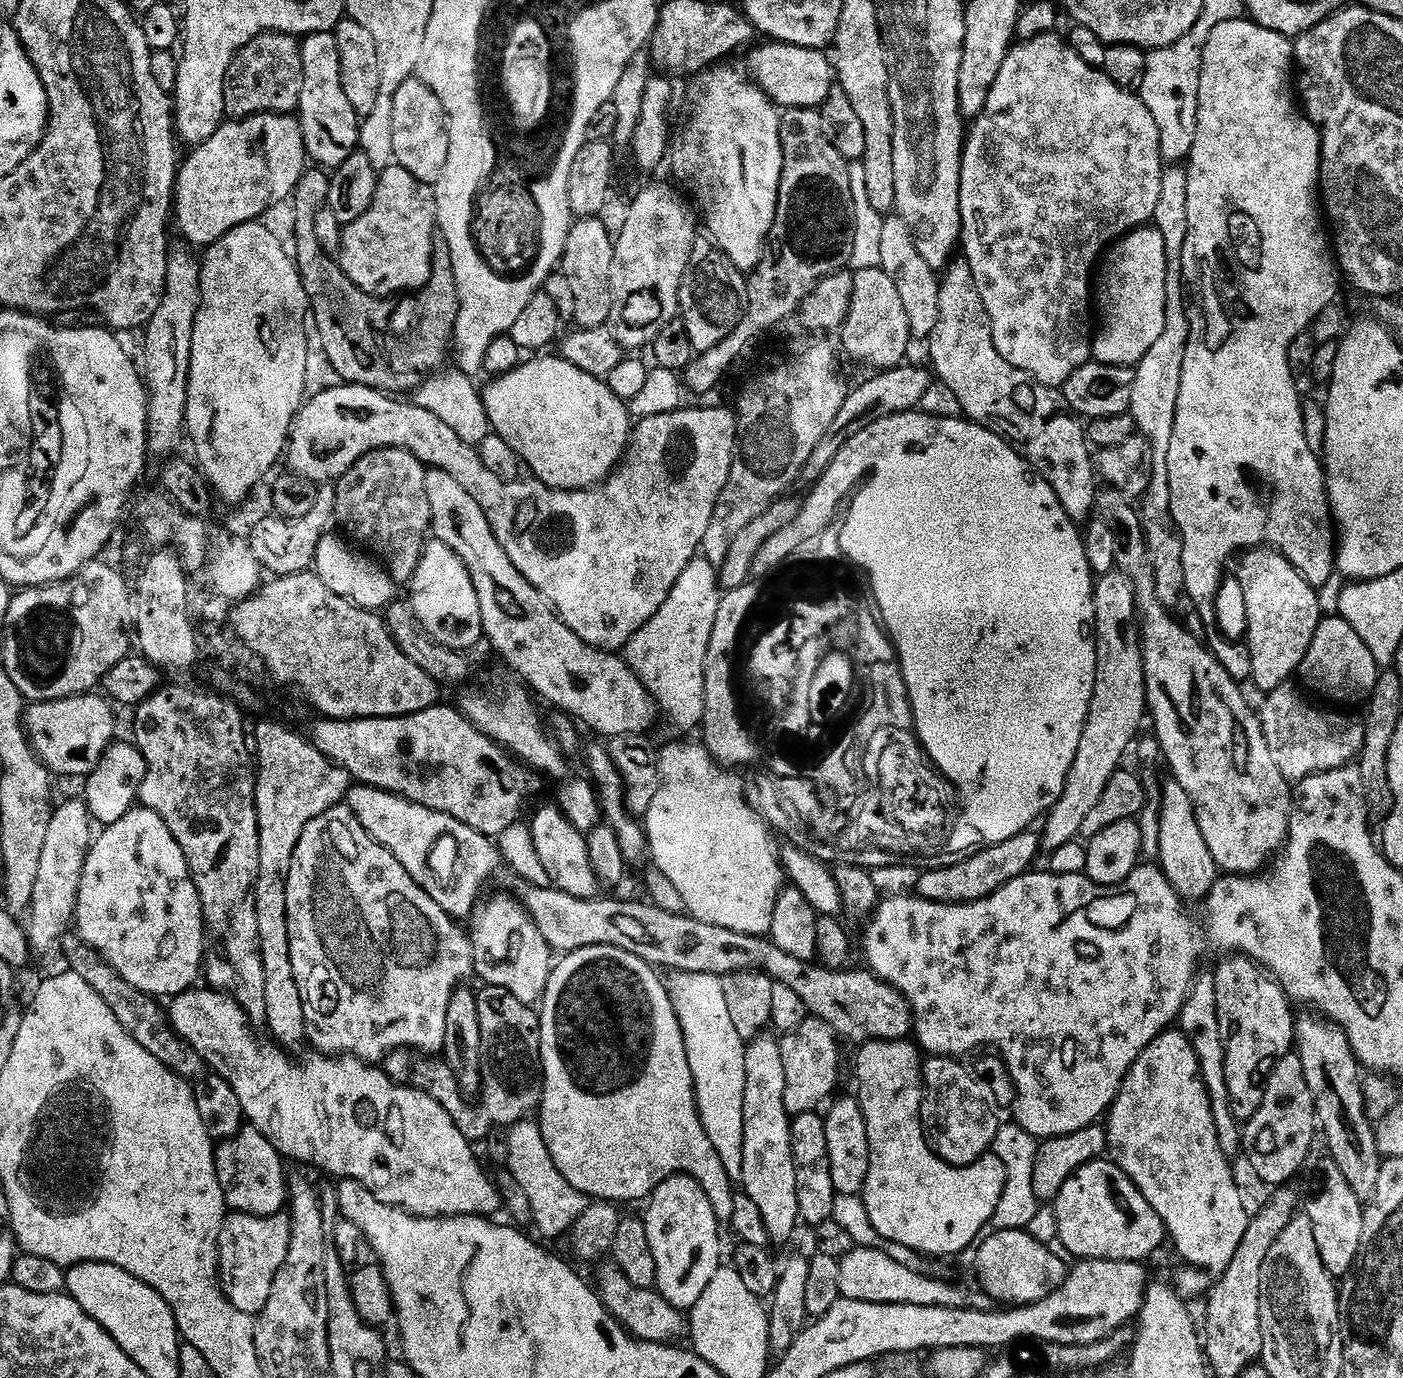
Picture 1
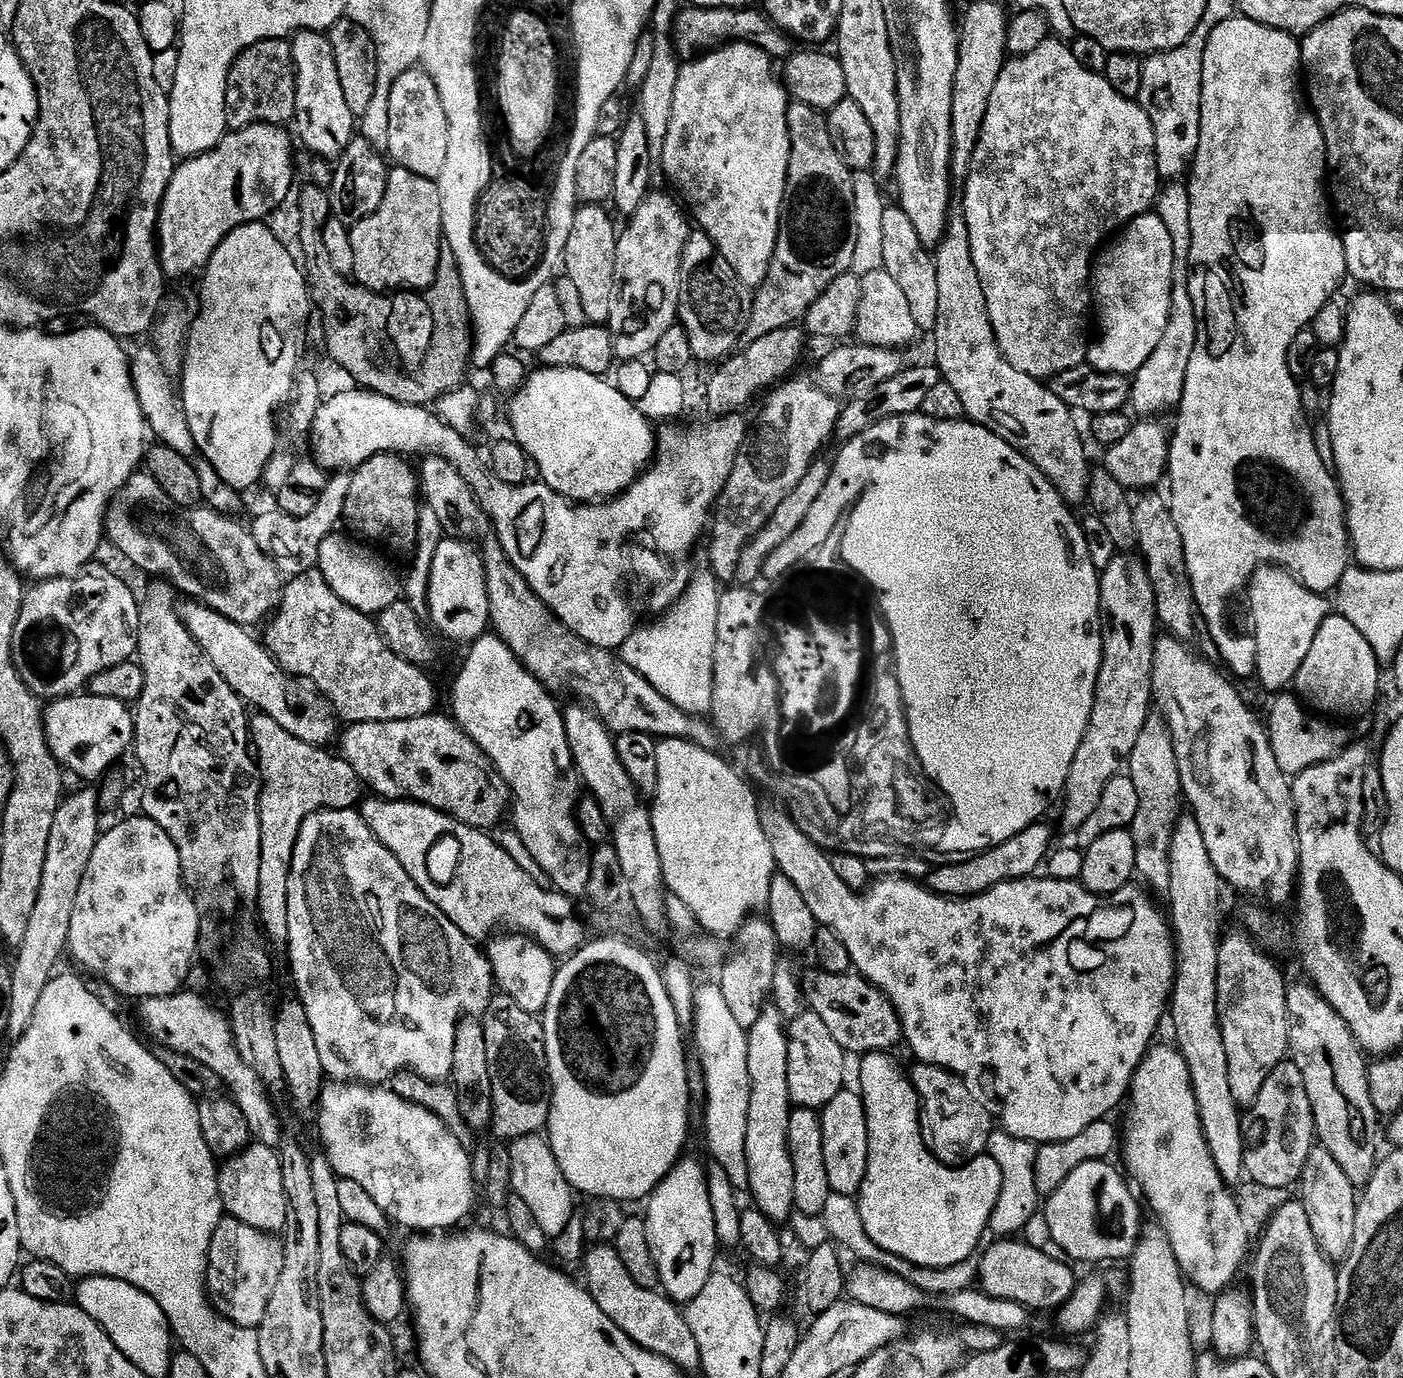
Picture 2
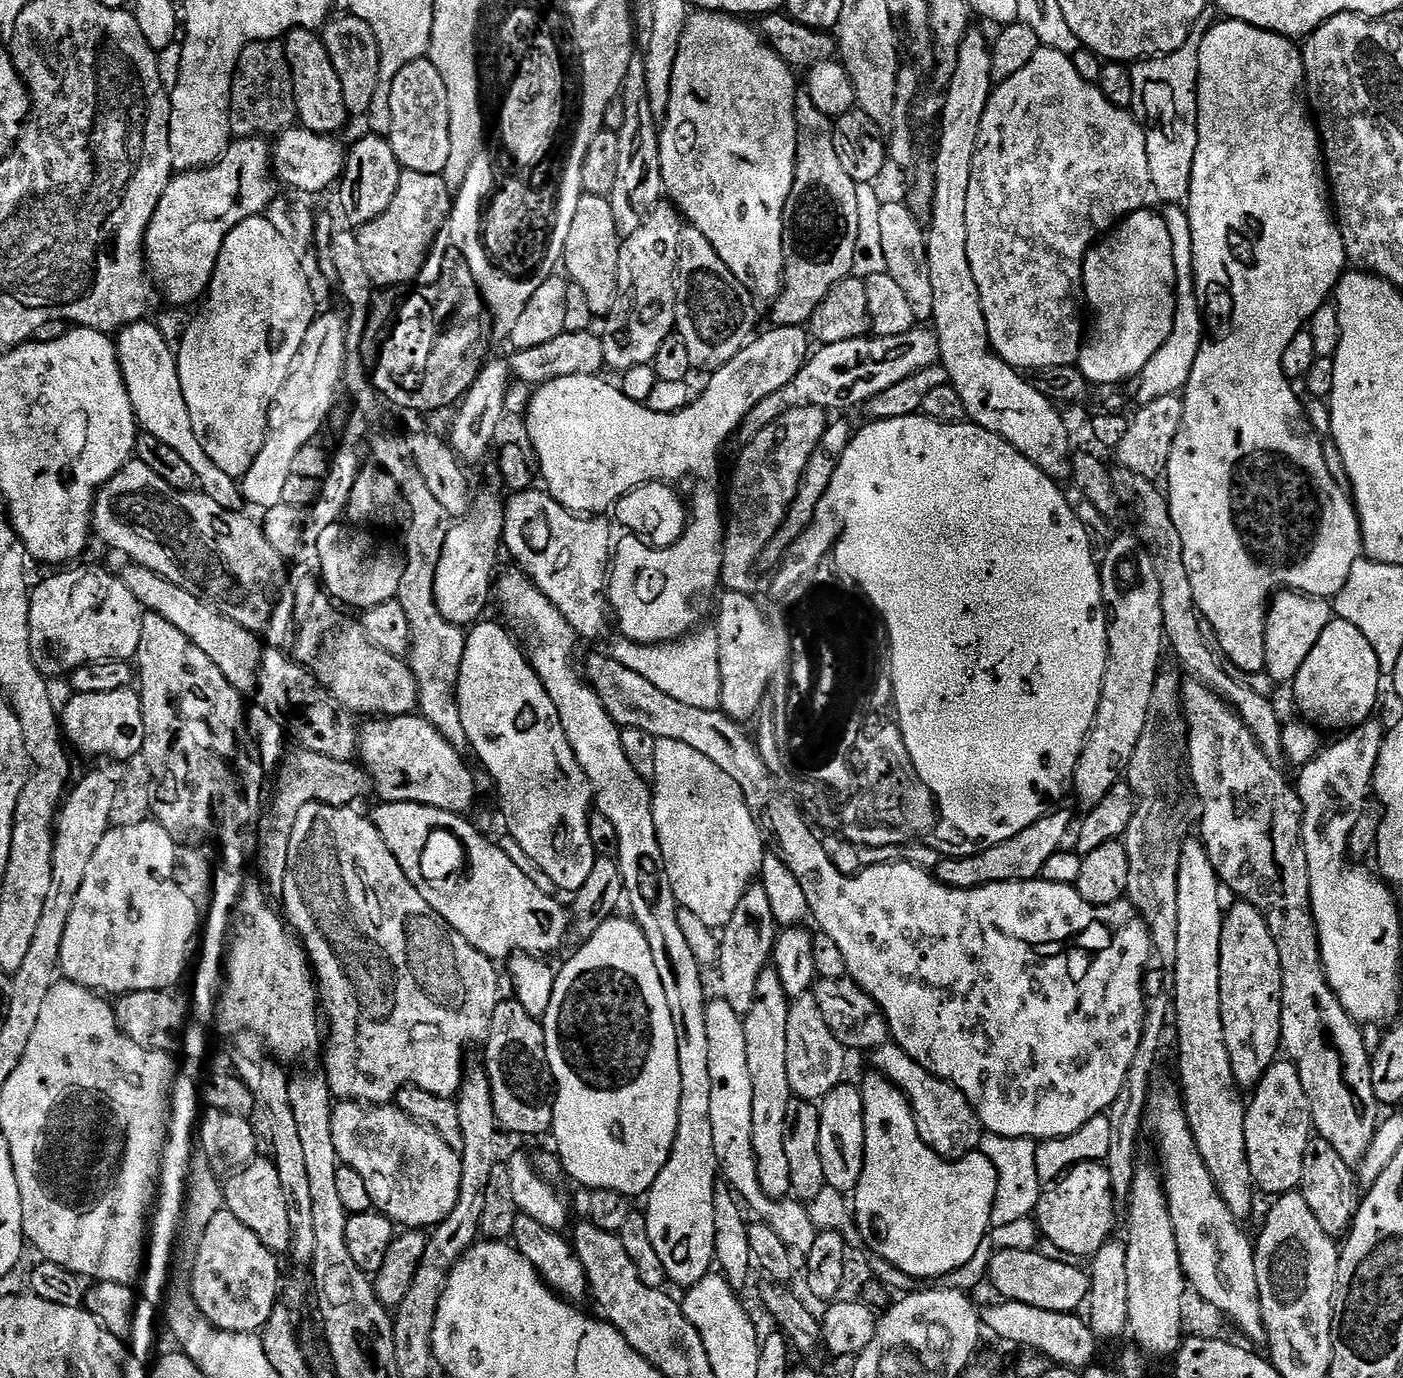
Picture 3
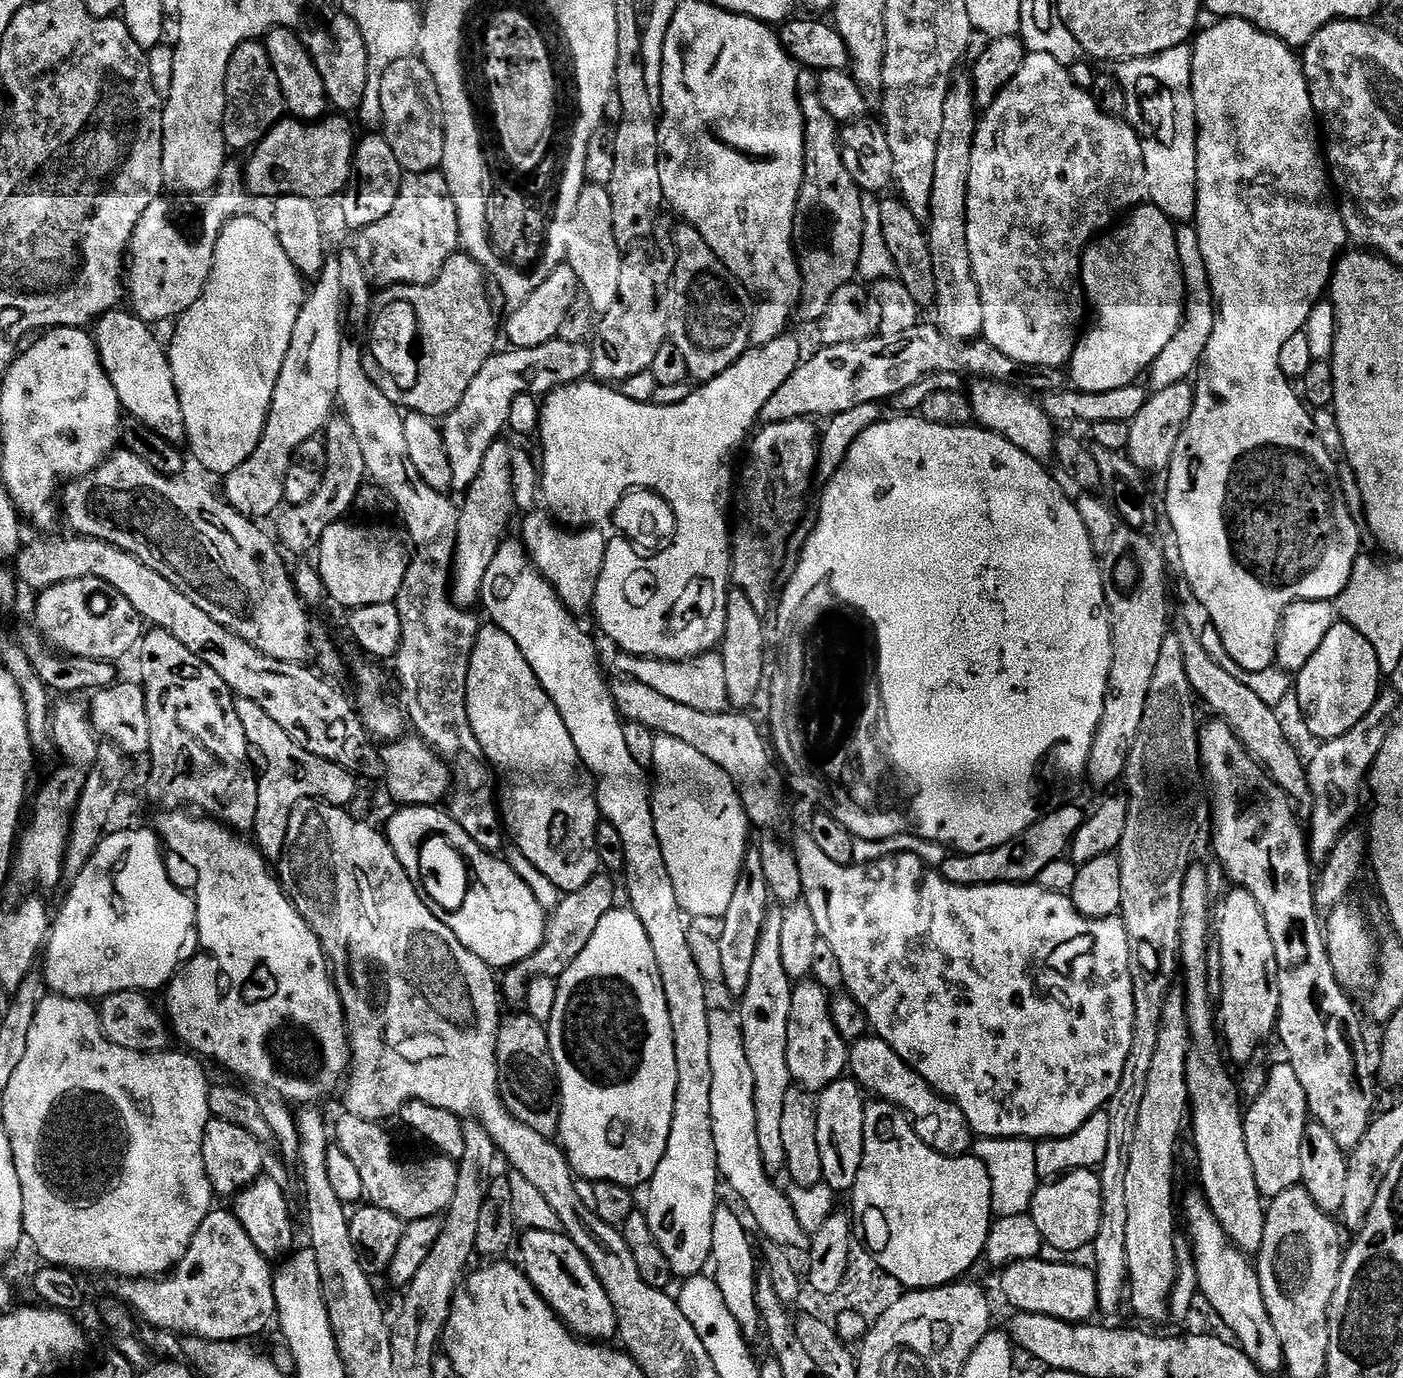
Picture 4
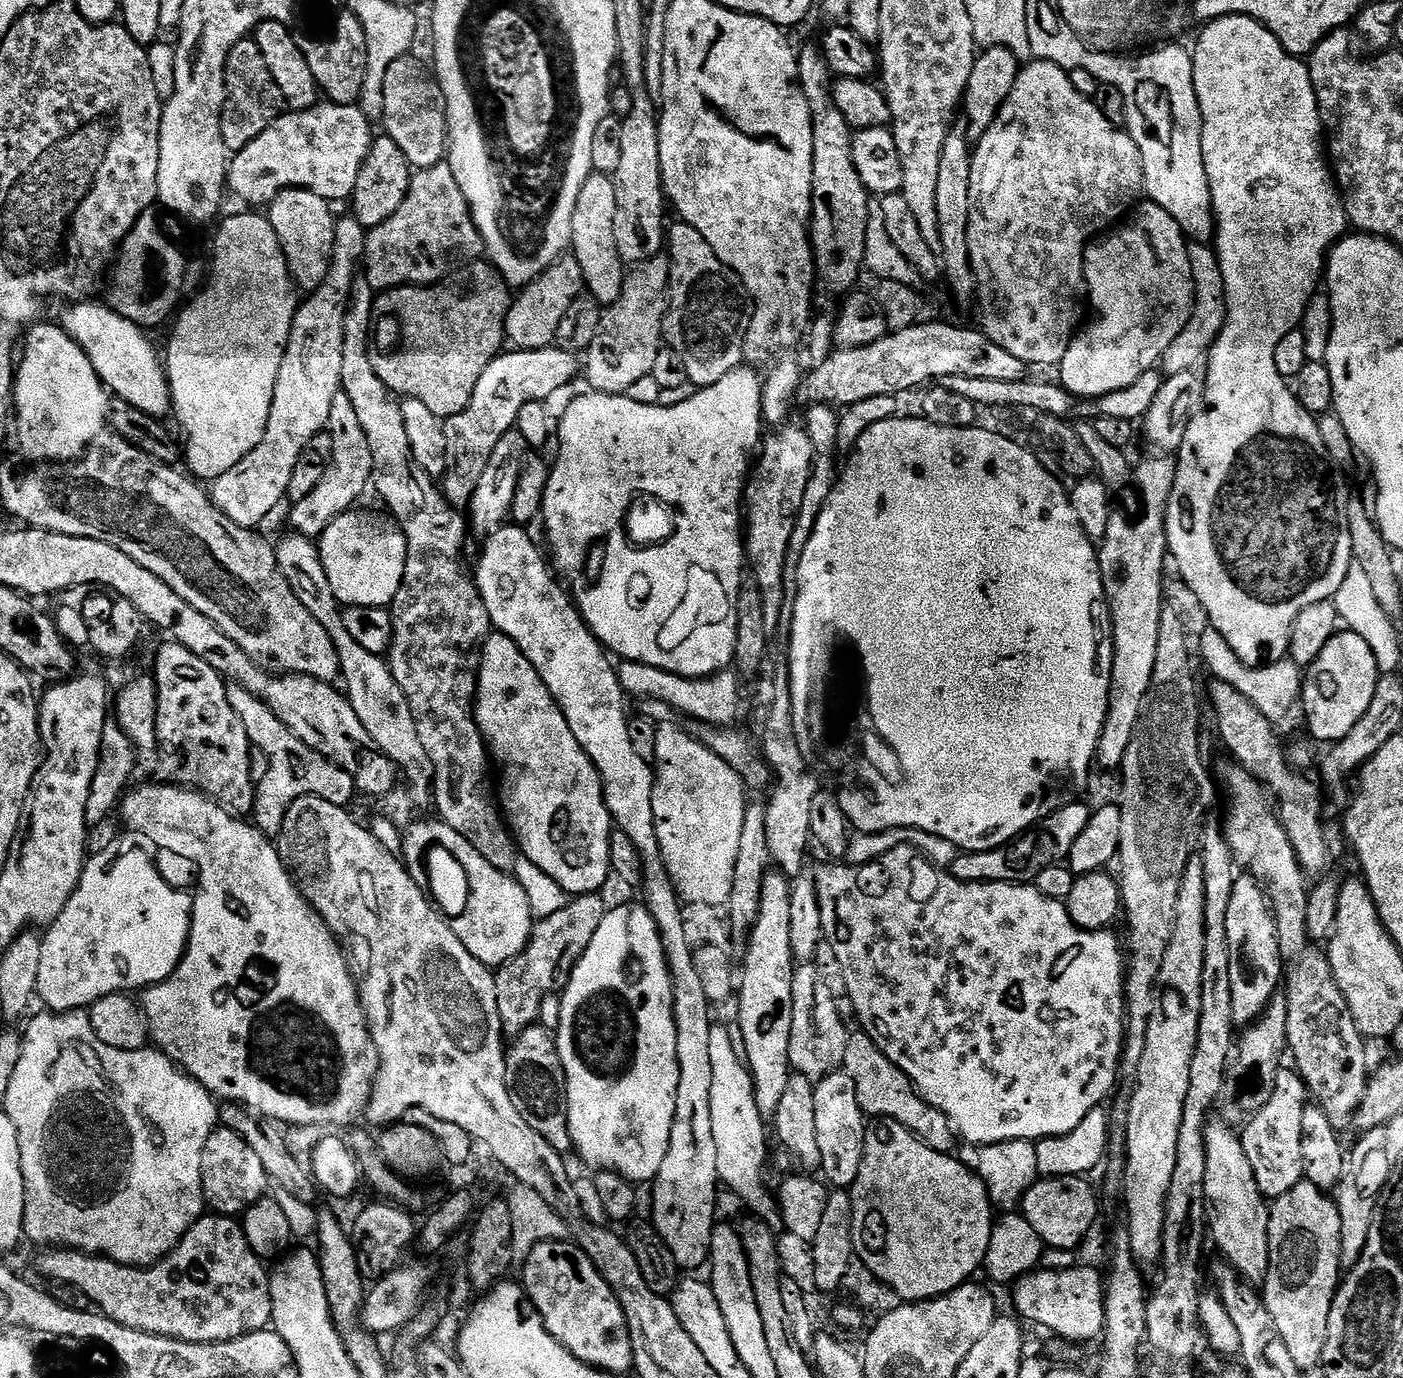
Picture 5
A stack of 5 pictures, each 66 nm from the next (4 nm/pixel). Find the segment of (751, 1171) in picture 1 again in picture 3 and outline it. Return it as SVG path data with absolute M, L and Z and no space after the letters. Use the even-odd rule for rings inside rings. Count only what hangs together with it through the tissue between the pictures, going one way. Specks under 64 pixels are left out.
M770 966L758 978L758 994L750 1014L743 1017L746 1055L753 1086L753 1158L757 1162L761 1190L772 1200L783 1200L791 1193L790 1162L786 1158L786 1110L794 1098L790 1078L786 1078L786 1022L788 995L782 990L782 978Z

